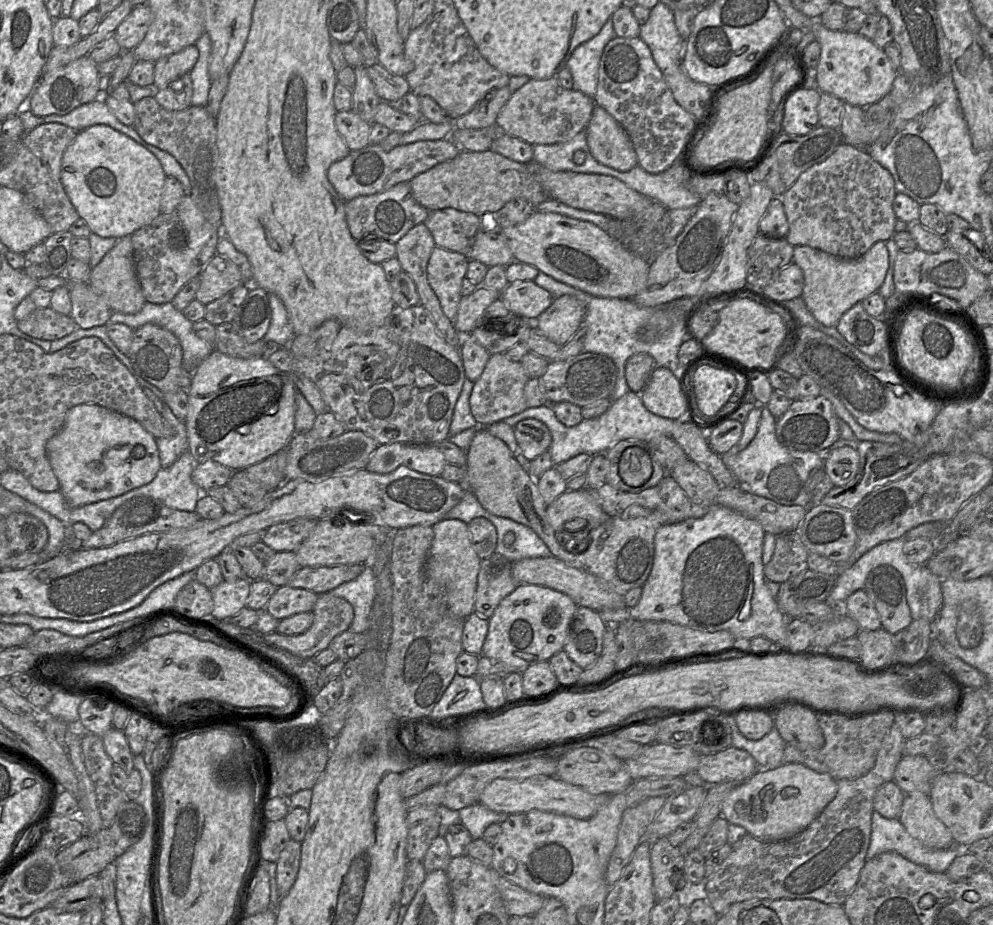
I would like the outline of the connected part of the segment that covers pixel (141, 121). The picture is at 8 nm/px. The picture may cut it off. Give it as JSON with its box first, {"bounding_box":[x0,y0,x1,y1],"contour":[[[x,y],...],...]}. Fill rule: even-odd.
{"bounding_box":[134,96,222,232],"contour":[[[149,96],[134,103],[136,119],[134,129],[149,144],[170,153],[181,164],[188,175],[191,187],[189,194],[205,219],[222,232],[222,209],[215,181],[218,163],[217,119],[210,115],[204,106],[190,106],[182,111],[170,111],[163,108],[154,96]]]}

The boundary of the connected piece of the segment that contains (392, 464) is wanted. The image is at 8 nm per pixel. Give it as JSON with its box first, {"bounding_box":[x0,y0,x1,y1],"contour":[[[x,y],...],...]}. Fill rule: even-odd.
{"bounding_box":[365,443,446,476],"contour":[[[393,443],[379,445],[365,469],[377,474],[388,474],[405,465],[419,473],[440,476],[446,464],[437,445]]]}

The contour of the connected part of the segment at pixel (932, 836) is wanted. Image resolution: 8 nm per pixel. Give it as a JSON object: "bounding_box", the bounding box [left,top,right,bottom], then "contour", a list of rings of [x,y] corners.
{"bounding_box":[898,793,954,849],"contour":[[[907,793],[898,819],[907,832],[926,847],[947,849],[954,844],[952,834],[936,816],[926,793]]]}

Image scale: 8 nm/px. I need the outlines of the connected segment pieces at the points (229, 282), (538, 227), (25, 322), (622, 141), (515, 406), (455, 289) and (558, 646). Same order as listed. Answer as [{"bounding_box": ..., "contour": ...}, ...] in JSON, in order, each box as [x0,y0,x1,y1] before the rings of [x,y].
[{"bounding_box":[196,253,243,305],"contour":[[[216,253],[201,271],[196,299],[204,305],[243,285],[239,267],[227,256]]]},{"bounding_box":[499,210,650,299],"contour":[[[536,210],[525,222],[499,230],[510,246],[516,262],[534,266],[540,272],[590,295],[605,298],[632,299],[646,286],[650,260],[633,253],[594,223],[557,213]]]},{"bounding_box":[17,307,77,341],"contour":[[[37,307],[25,318],[17,322],[19,329],[38,339],[54,341],[71,334],[77,323],[70,315],[64,315],[51,307]]]},{"bounding_box":[586,104,639,172],"contour":[[[596,104],[586,132],[590,152],[599,163],[619,172],[627,172],[639,165],[627,132]]]},{"bounding_box":[469,353,529,426],"contour":[[[504,353],[492,354],[483,373],[474,382],[469,398],[471,413],[478,426],[488,426],[526,410],[524,387],[529,379],[521,362],[508,359]]]},{"bounding_box":[428,246,469,322],"contour":[[[437,246],[432,250],[428,261],[428,282],[440,302],[443,313],[452,322],[456,319],[458,307],[463,297],[462,283],[466,278],[469,261],[469,258],[461,253],[448,251]]]},{"bounding_box":[482,584,577,673],"contour":[[[518,584],[504,597],[488,619],[482,655],[498,660],[521,673],[532,663],[548,661],[563,650],[577,605],[566,594],[546,586]]]}]

